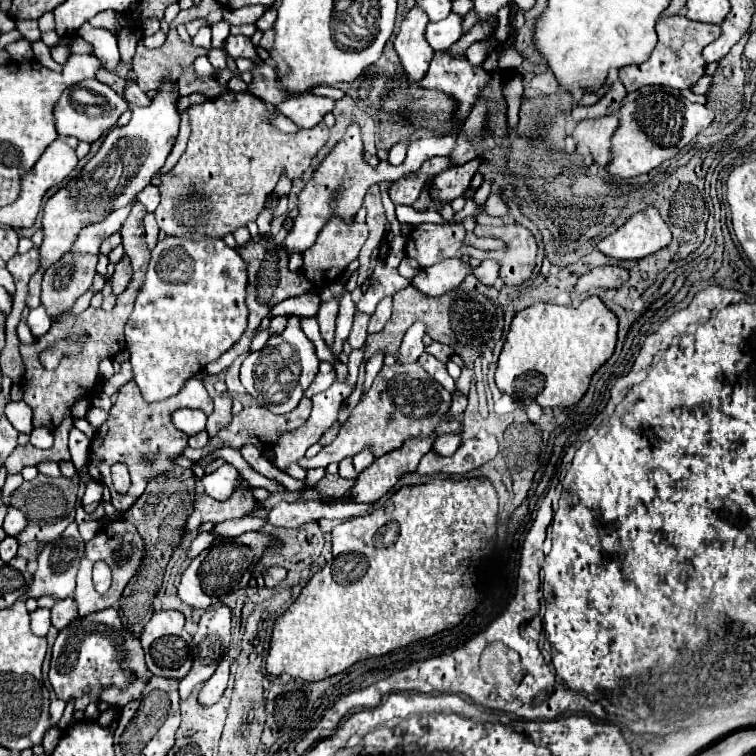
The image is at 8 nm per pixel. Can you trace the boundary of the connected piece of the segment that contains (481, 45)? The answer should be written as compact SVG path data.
M491 36L485 40L472 44L466 50L466 58L468 58L468 61L471 64L474 66L479 66L482 62L484 62L484 58L486 58L486 50L488 49L488 42L490 41L499 45L499 42L494 38L494 36Z

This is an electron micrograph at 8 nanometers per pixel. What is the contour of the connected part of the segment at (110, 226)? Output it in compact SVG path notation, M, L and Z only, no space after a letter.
M124 206L124 208L118 208L114 210L110 216L106 216L106 220L102 222L96 222L96 224L90 224L86 228L80 230L74 246L70 248L70 252L78 252L78 254L98 254L100 250L100 244L114 232L118 232L128 216L132 206Z

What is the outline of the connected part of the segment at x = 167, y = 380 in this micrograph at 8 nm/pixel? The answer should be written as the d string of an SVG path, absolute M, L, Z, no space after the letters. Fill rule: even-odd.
M164 236L162 240L158 240L156 248L152 250L152 258L150 258L150 264L148 264L148 270L146 270L146 278L144 278L144 284L138 292L138 298L136 298L136 304L134 304L134 310L124 326L124 336L126 336L126 348L130 352L130 364L132 364L132 372L134 372L134 382L138 384L142 396L146 402L162 402L170 396L174 396L188 378L192 378L192 374L198 374L204 370L204 366L208 362L214 362L218 360L218 356L222 352L226 352L228 348L232 348L238 338L244 334L246 330L246 318L248 318L248 308L246 308L246 262L240 258L240 254L226 246L222 238L200 238L198 242L194 242L192 238L182 238L182 236Z

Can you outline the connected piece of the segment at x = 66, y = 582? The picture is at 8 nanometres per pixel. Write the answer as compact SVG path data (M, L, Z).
M76 522L68 524L68 528L52 542L44 546L44 550L38 556L38 568L34 572L34 582L28 590L28 596L38 598L38 596L58 596L58 598L68 598L74 594L74 582L78 574L78 566L84 554L84 540L78 534Z

